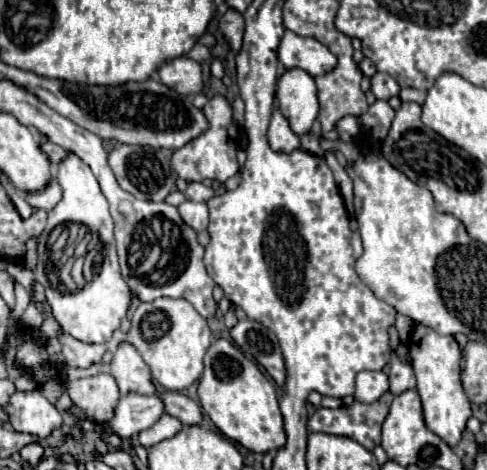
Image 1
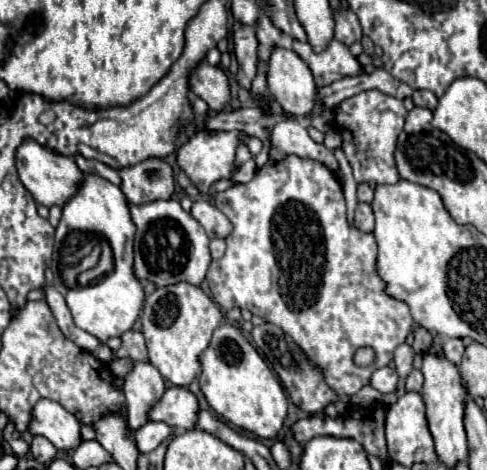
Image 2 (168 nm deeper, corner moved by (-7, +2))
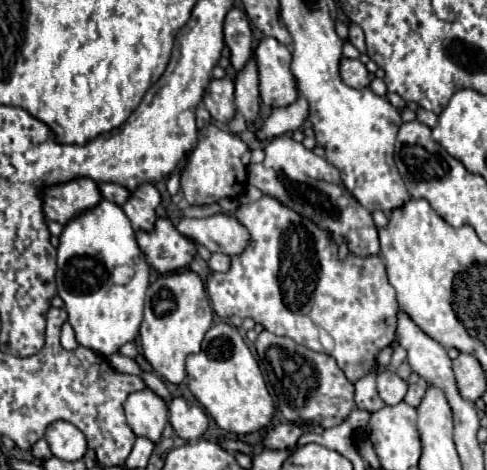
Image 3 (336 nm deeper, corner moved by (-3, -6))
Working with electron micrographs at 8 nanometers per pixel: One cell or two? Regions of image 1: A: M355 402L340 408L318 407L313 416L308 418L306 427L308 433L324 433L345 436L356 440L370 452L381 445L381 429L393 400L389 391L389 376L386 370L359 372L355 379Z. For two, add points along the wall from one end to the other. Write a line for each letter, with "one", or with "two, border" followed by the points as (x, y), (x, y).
A: two, border (388, 391), (371, 402), (355, 400)

